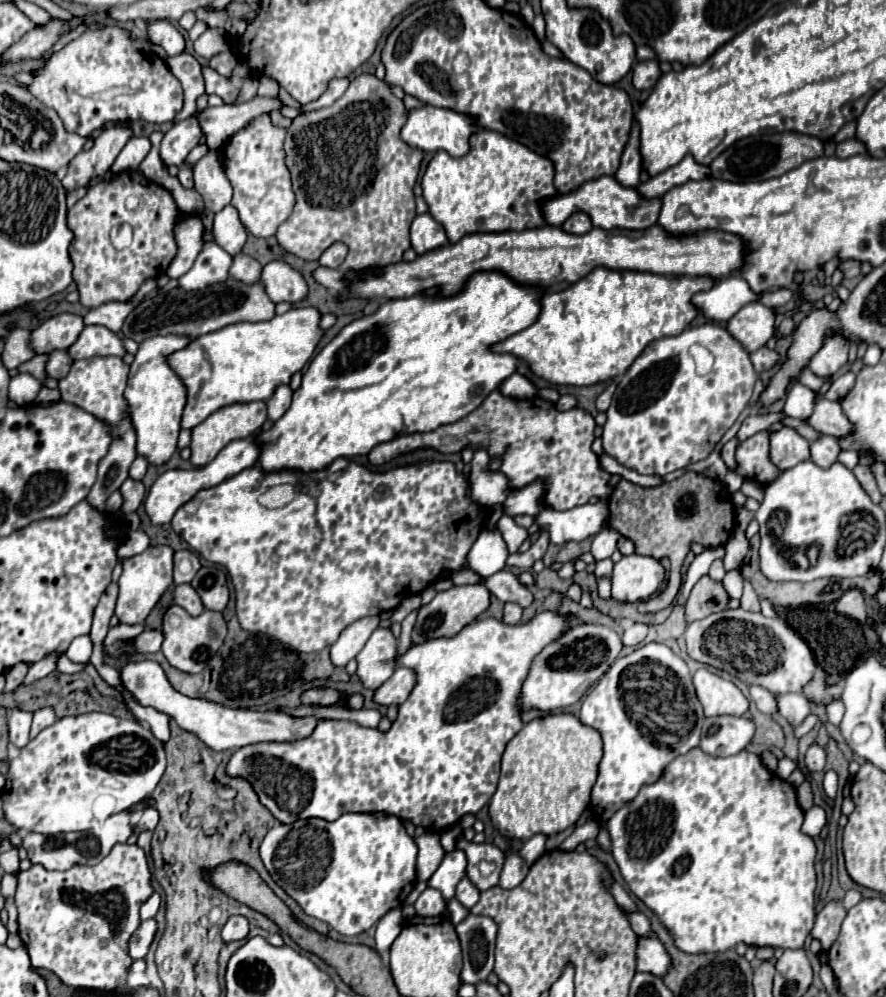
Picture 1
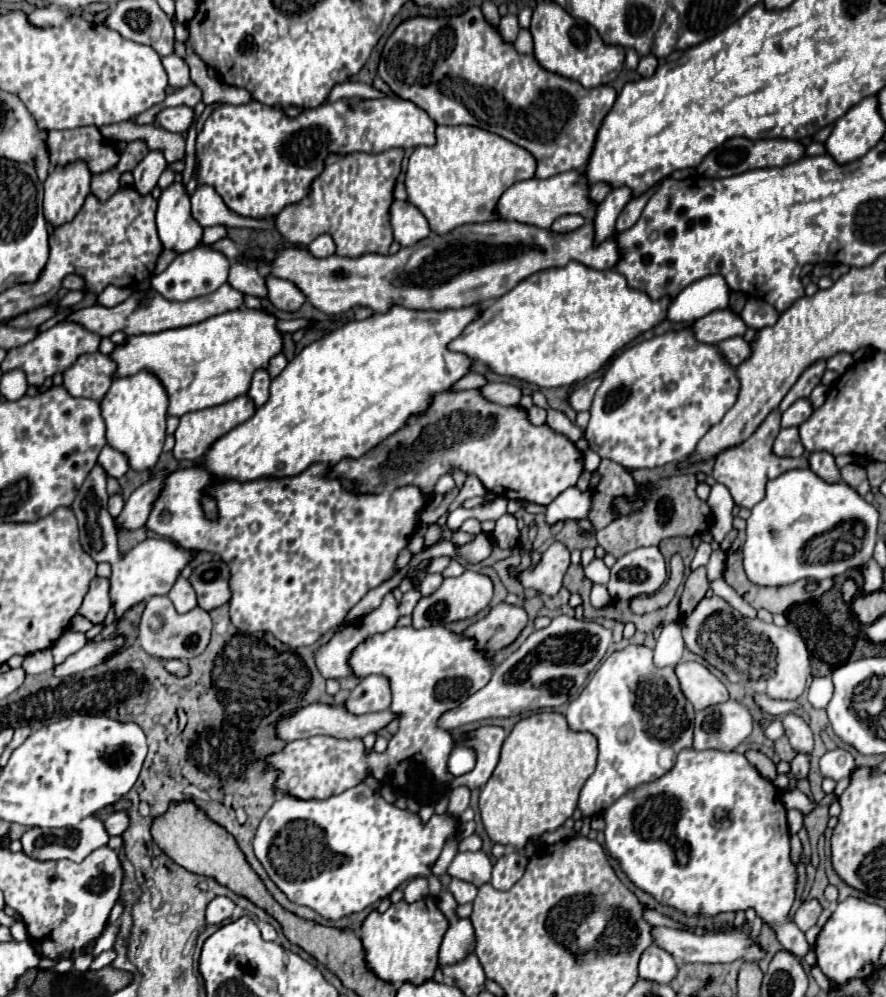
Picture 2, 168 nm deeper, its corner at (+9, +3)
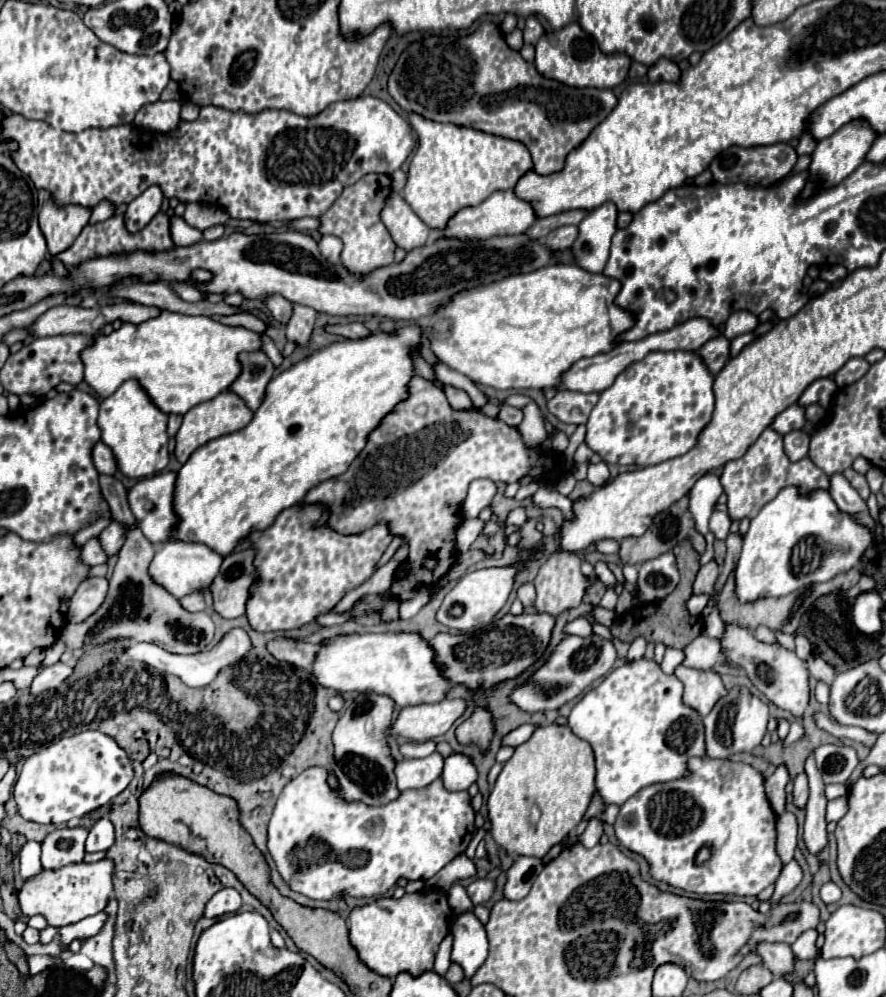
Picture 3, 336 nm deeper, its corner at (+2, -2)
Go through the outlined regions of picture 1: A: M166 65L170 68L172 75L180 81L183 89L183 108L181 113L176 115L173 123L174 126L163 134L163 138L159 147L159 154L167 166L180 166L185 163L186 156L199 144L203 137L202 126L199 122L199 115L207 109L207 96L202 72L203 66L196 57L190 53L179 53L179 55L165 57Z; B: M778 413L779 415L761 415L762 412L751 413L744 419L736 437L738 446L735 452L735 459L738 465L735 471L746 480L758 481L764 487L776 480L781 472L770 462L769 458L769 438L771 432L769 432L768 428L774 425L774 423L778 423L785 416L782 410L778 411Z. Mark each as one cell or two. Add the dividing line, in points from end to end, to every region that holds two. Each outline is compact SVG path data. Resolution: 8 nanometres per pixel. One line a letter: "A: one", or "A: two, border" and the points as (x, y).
A: two, border (205, 95), (201, 95), (196, 100), (195, 110), (191, 114), (174, 124)
B: two, border (767, 430), (756, 432), (738, 444)

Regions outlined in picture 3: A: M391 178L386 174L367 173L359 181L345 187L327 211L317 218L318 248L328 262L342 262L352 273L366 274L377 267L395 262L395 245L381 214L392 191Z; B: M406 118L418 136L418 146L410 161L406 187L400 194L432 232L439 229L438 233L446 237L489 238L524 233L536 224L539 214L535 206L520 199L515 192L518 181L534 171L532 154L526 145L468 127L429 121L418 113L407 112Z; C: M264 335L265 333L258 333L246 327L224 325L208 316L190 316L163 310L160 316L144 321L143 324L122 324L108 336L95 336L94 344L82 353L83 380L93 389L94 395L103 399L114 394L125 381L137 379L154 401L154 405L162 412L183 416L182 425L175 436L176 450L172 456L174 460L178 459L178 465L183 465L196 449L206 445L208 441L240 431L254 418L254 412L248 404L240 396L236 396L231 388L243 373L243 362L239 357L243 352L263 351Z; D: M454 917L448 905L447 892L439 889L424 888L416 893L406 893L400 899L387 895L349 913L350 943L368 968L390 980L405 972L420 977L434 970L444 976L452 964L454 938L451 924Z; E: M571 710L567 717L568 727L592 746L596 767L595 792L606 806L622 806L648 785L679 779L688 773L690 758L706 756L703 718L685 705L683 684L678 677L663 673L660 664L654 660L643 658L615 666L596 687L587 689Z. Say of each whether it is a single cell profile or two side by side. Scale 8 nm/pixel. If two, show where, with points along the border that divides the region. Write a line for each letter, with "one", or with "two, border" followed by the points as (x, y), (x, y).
A: two, border (318, 237), (321, 235), (335, 235), (339, 238), (342, 244), (340, 252), (341, 261)
B: two, border (514, 190), (495, 190), (477, 205), (462, 208), (447, 223), (441, 234)
C: two, border (230, 391), (224, 391), (210, 400), (197, 404), (190, 408), (183, 416)
D: two, border (450, 930), (439, 944), (433, 957), (433, 965), (431, 967), (433, 969)
E: one

